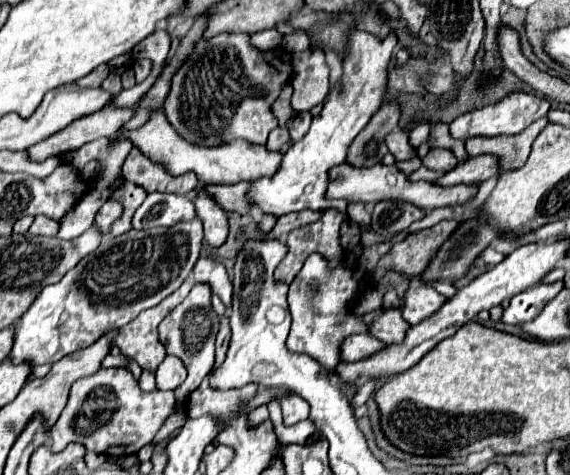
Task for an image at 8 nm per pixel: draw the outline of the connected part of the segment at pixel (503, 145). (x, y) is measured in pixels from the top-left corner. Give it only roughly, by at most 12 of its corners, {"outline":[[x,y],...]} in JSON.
{"outline":[[534,121],[520,135],[472,137],[466,151],[498,155],[500,173],[526,163],[534,137],[548,125]]}

